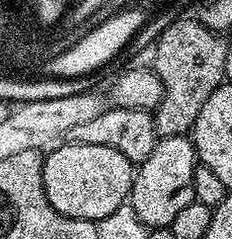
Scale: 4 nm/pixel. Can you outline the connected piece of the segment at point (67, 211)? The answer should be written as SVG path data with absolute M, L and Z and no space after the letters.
M63 143L52 148L43 162L43 186L49 203L61 215L82 221L101 221L123 207L134 182L133 163L113 147Z

